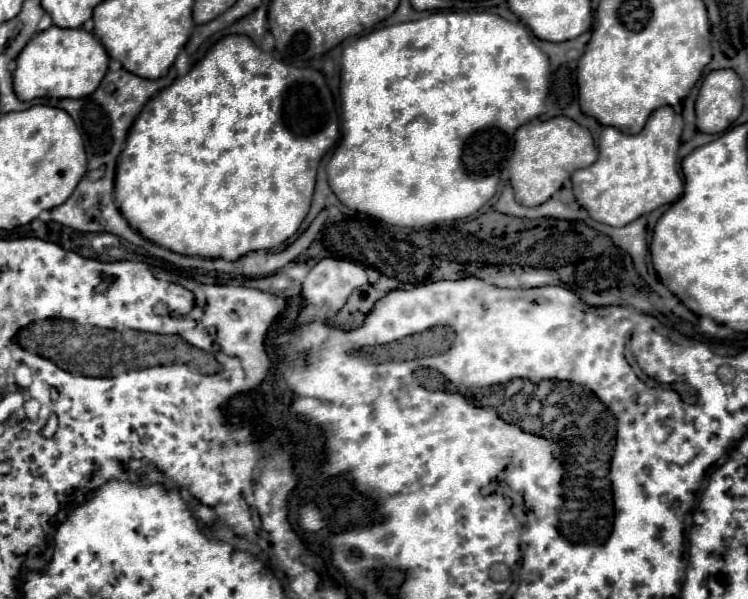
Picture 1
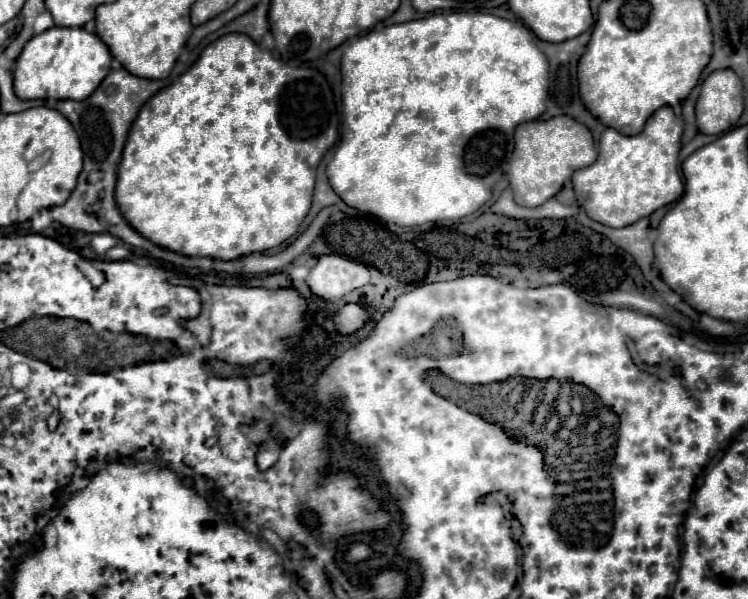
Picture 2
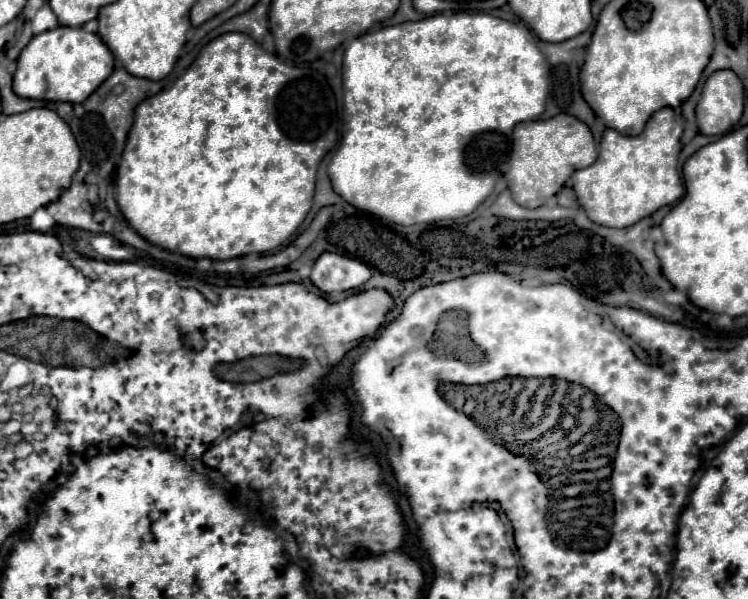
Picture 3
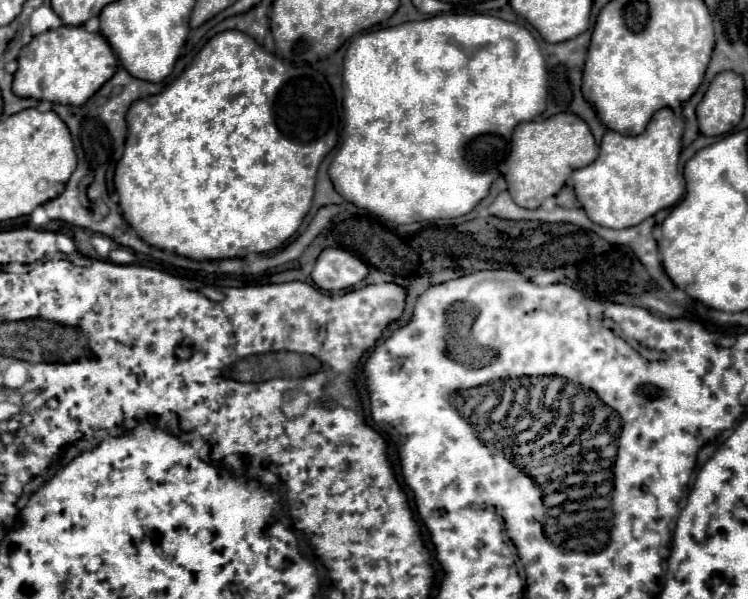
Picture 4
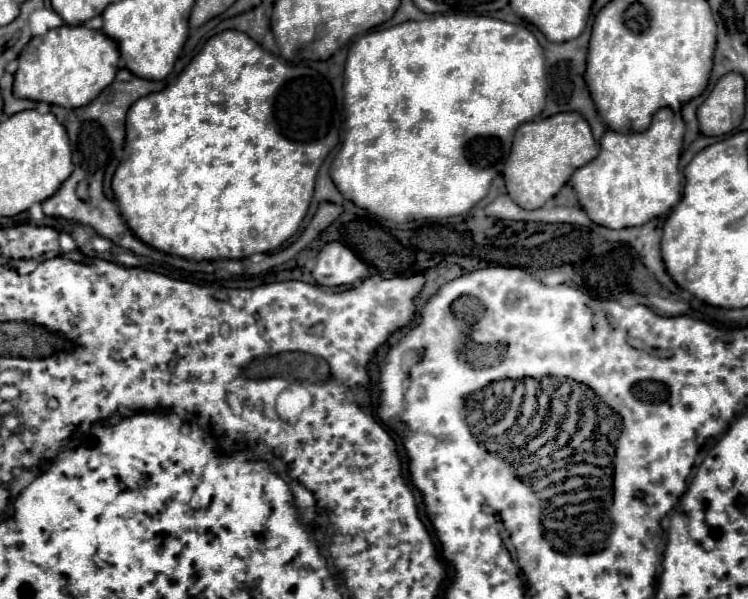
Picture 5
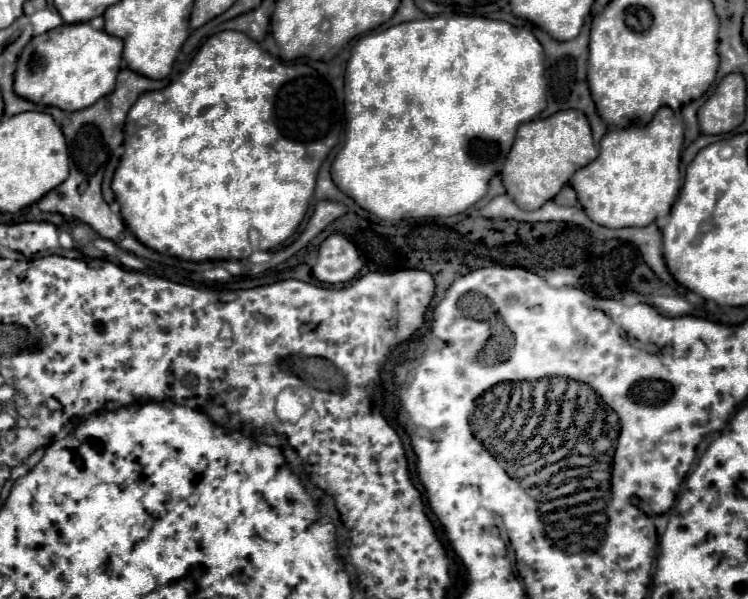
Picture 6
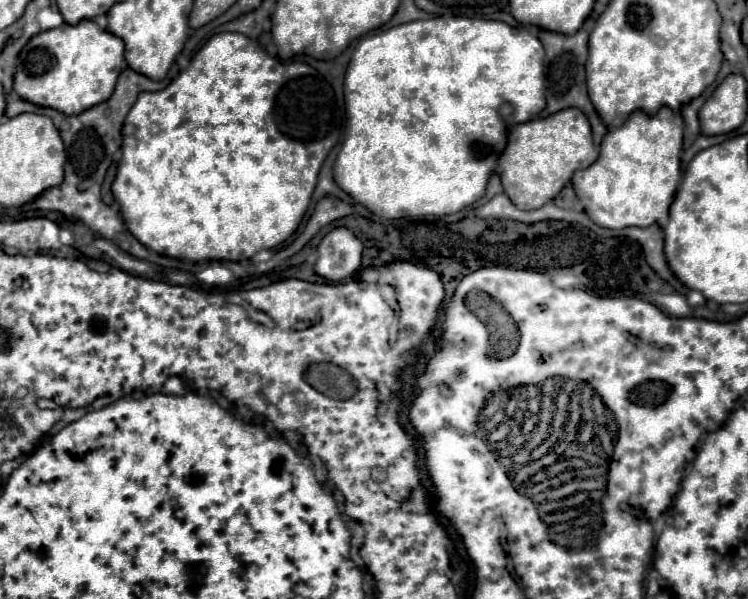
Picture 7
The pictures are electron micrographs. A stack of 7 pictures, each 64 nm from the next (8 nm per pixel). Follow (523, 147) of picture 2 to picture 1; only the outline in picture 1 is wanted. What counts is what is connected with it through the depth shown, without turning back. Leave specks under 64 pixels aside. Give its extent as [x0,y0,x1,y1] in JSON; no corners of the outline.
[510,116,598,206]

